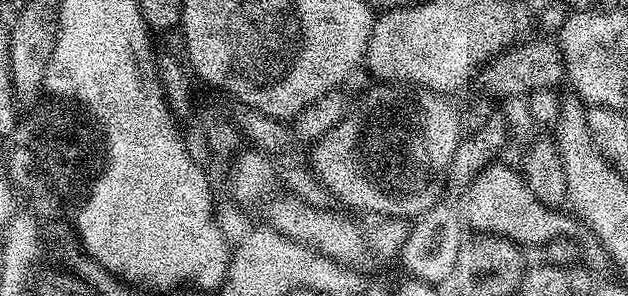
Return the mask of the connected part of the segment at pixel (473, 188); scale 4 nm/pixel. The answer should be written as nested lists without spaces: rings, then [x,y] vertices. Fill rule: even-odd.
[[[492,162],[481,169],[475,180],[462,193],[464,196],[461,220],[467,228],[471,227],[476,233],[507,237],[518,246],[545,246],[553,238],[574,237],[575,231],[580,231],[581,225],[574,215],[566,211],[563,213],[558,207],[547,207],[542,204],[515,168],[516,173],[509,165],[499,163]]]

